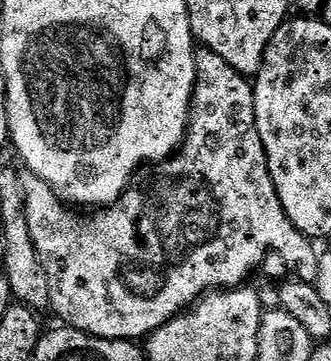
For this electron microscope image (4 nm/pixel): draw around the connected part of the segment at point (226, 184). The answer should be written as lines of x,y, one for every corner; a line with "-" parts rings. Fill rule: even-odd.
203,48
195,55
195,81
195,96
191,100
191,120
187,128
187,136
174,155
158,167
159,179
156,182
143,182
140,186
132,184
127,187
118,202
110,208
99,208
94,212
80,212
78,209
68,208
61,201
60,195
42,180
36,181
34,183
36,186
26,187
29,232
33,232
35,247
39,257
43,260
47,276
51,279
53,306
59,309
60,316
67,321
64,323
70,324
74,329
86,330
87,333
96,334
99,338
146,339
154,330
166,324
170,318
176,317
180,312
186,311
188,307
198,302
204,294
220,288
244,285
248,281
247,277
254,270
256,272
262,267
267,254
279,246
278,242
293,234
291,220
273,184
273,176
269,172
267,163
267,153
261,144
261,136
255,119
255,87
249,81
248,75
239,73
217,52

